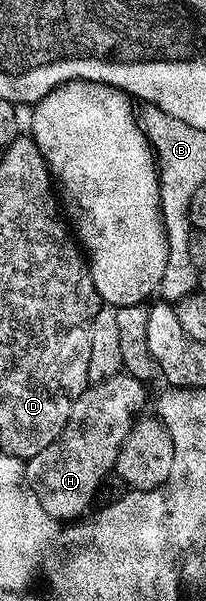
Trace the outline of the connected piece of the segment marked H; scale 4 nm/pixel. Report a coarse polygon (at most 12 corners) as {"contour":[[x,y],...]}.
{"contour":[[92,383],[25,462],[53,519],[95,502],[142,413],[146,383]]}

